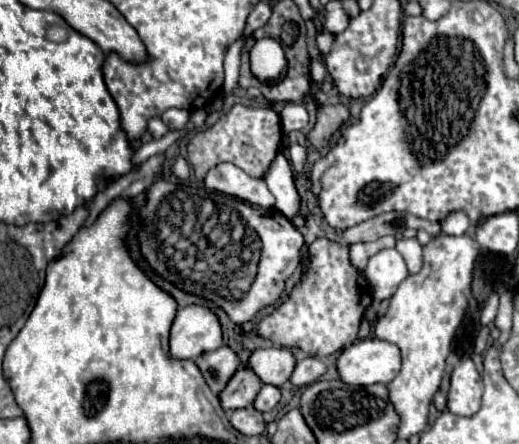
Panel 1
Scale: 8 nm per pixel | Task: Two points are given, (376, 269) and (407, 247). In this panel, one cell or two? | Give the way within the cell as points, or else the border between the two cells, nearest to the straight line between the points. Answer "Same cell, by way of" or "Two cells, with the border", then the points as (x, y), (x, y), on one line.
Two cells, with the border (395, 246), (397, 252), (399, 252), (399, 254), (403, 256), (403, 260), (405, 260), (405, 264), (407, 265), (409, 274)

